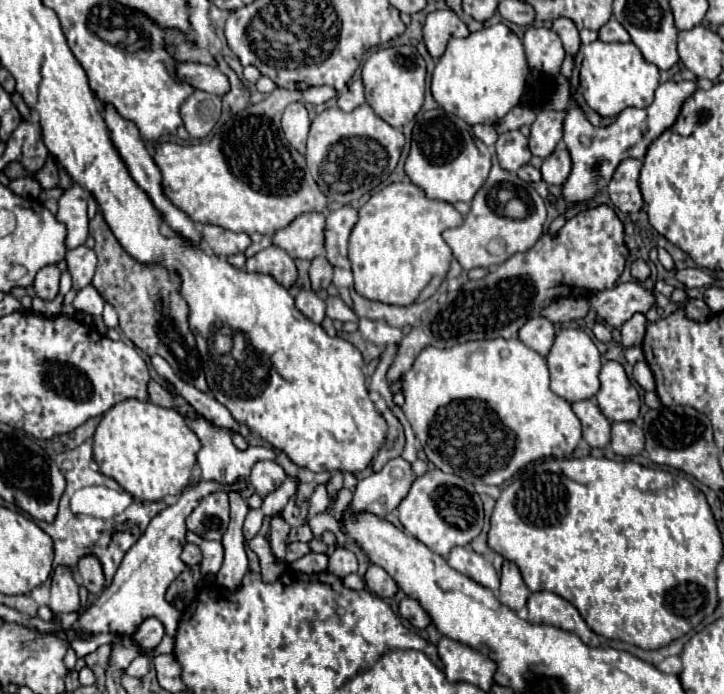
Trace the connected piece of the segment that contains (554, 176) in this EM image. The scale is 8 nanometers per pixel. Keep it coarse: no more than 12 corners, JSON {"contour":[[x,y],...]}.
{"contour":[[565,143],[543,161],[541,175],[549,185],[563,185],[571,173]]}

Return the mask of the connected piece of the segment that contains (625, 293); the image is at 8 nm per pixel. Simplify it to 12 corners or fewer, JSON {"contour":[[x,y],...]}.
{"contour":[[637,281],[589,297],[597,317],[619,329],[647,313],[653,291]]}

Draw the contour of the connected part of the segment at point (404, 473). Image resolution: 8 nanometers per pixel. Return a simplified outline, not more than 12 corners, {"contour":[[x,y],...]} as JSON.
{"contour":[[403,457],[359,481],[351,507],[385,517],[415,475]]}

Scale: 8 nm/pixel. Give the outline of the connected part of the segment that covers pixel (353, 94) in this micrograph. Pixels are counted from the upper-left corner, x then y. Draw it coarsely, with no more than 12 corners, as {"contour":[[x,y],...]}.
{"contour":[[351,81],[349,91],[337,97],[337,107],[353,111],[363,105],[363,83]]}

